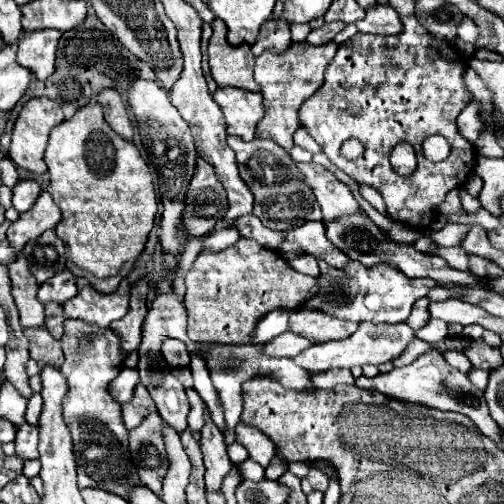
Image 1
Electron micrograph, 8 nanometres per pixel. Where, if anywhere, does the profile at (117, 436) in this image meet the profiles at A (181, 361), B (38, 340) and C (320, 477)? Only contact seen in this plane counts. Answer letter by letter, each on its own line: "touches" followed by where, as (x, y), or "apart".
A: apart
B: touches (62, 353)
C: apart

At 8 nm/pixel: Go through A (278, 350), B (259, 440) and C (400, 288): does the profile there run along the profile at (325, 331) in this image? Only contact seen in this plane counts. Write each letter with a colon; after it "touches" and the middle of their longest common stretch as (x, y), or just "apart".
A: touches (301, 335)
B: apart
C: touches (330, 314)

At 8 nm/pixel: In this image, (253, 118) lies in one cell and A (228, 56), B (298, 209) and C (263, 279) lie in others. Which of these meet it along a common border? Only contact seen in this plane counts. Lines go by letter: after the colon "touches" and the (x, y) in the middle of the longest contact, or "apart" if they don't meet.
A: touches (239, 87)
B: touches (242, 138)
C: apart

